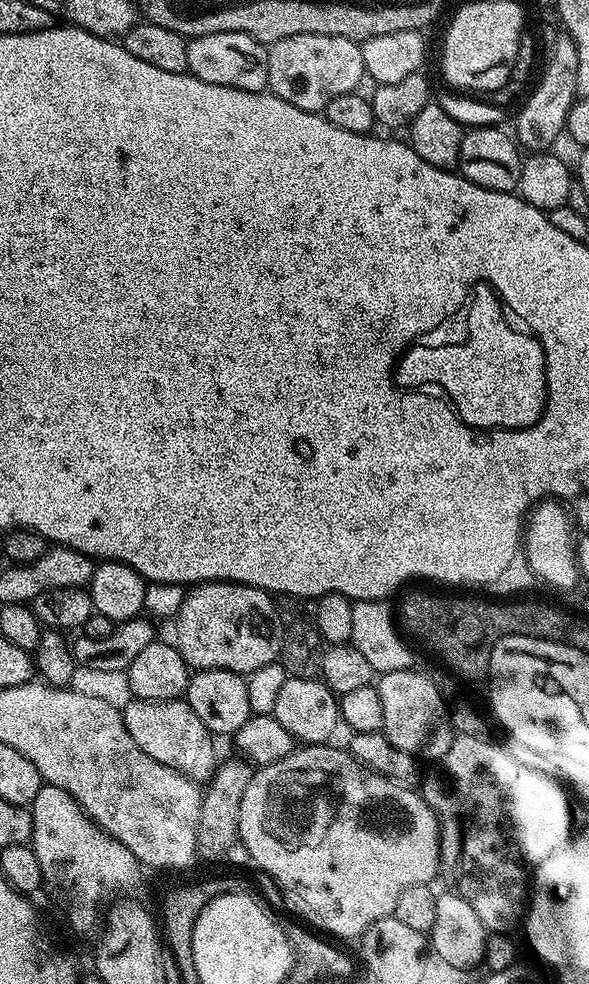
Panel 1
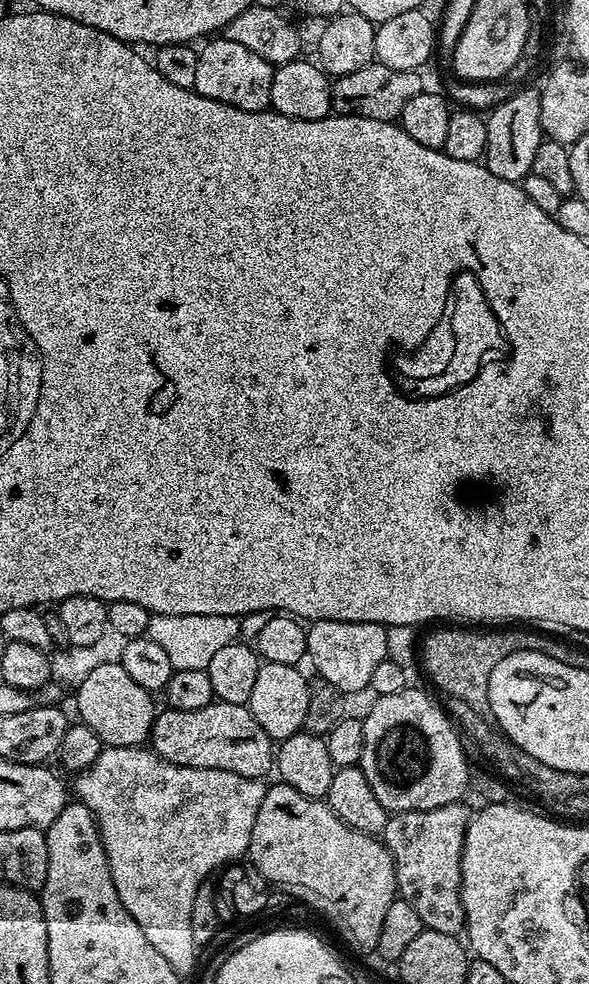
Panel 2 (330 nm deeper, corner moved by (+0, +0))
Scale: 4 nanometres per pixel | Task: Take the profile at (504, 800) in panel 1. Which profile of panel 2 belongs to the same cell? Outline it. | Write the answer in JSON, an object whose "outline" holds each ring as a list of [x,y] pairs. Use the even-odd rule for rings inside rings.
{"outline":[[[467,803],[438,806],[434,810],[414,810],[389,815],[382,833],[384,845],[392,856],[399,899],[410,902],[422,918],[425,929],[456,936],[465,931],[464,907],[460,897],[462,854],[468,833]]]}

